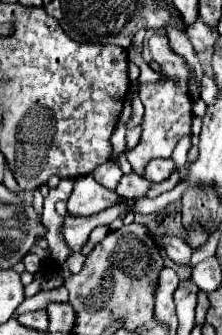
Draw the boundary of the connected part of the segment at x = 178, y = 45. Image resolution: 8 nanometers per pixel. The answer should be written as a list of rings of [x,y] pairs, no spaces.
[[[167,26],[165,29],[169,37],[170,45],[173,51],[181,55],[194,68],[196,73],[196,86],[200,88],[201,78],[204,75],[202,64],[196,56],[194,48],[186,34],[186,31],[179,31],[178,29]]]

